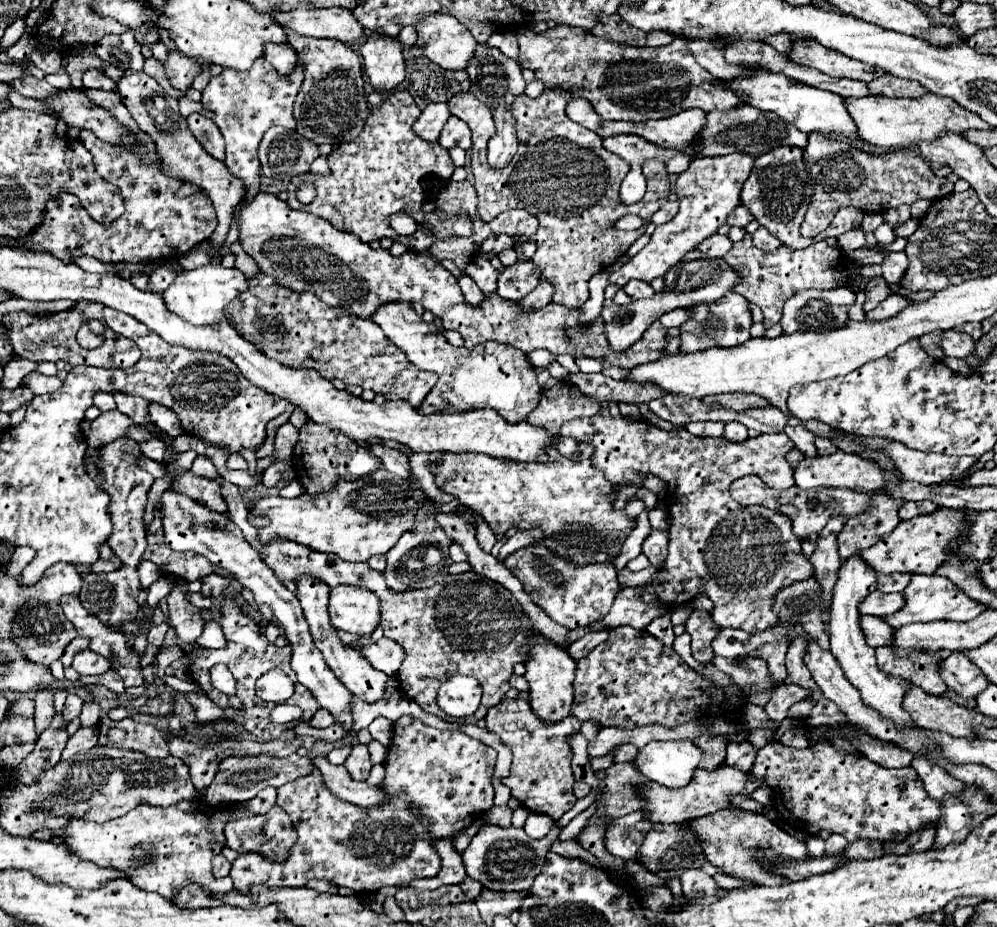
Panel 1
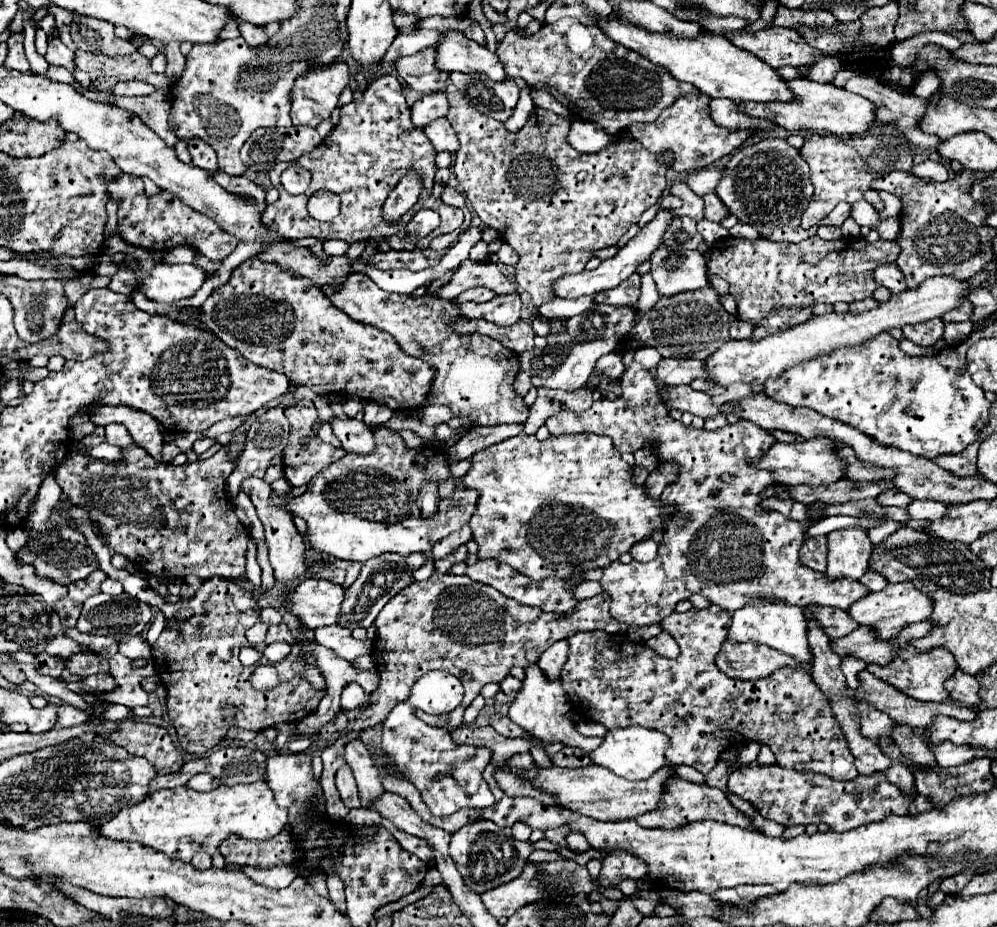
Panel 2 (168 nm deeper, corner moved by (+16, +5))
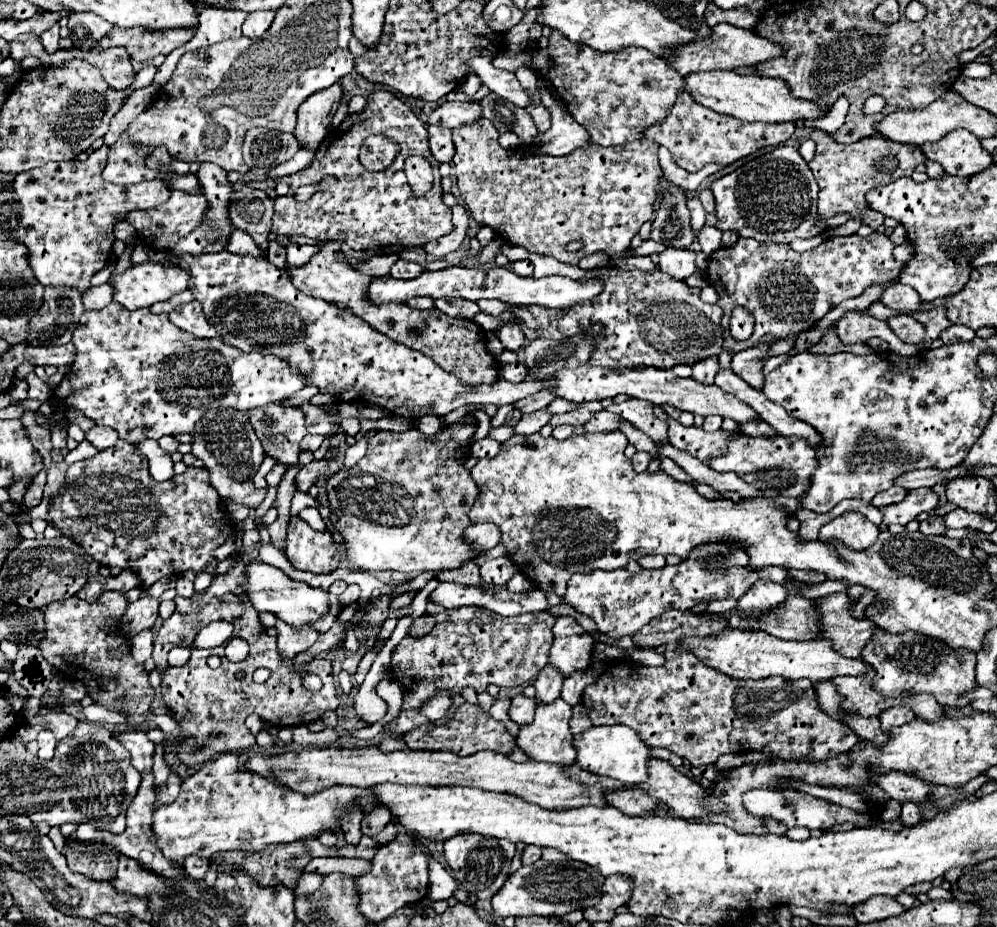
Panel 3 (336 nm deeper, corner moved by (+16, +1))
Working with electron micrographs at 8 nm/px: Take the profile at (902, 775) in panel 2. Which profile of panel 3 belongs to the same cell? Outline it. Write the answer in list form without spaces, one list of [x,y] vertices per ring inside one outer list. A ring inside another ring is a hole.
[[[902,804],[900,818],[902,818],[904,826],[914,826],[916,822],[920,822],[920,814],[918,814],[916,804]]]

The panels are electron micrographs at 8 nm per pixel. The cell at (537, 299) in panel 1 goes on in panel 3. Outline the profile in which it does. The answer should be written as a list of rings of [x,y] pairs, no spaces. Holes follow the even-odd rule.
[[[504,324],[500,330],[496,330],[504,348],[506,350],[512,350],[512,352],[518,352],[522,346],[524,346],[524,334],[520,330],[518,324]]]

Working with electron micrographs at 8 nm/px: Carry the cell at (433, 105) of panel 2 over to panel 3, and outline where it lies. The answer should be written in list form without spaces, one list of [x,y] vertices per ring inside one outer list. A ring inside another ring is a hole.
[[[444,102],[428,116],[428,124],[438,124],[444,128],[460,128],[468,122],[484,118],[480,102]]]

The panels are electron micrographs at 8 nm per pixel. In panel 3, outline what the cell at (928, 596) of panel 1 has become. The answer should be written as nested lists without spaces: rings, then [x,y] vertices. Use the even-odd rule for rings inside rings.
[[[844,592],[828,594],[828,598],[812,600],[820,610],[820,638],[826,638],[836,646],[838,654],[846,658],[860,658],[860,650],[872,638],[876,624],[870,618],[856,620],[850,616],[850,600]]]

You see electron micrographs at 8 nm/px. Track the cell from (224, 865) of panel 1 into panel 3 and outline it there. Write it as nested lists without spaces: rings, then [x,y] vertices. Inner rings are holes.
[[[188,856],[188,858],[184,858],[184,870],[194,880],[202,880],[206,870],[208,870],[208,866],[210,866],[208,858],[200,858],[200,856]]]

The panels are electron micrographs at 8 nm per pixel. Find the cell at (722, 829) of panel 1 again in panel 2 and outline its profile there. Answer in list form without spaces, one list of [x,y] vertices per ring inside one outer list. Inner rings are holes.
[[[674,778],[672,782],[666,784],[666,794],[660,800],[656,810],[646,812],[640,818],[636,818],[636,822],[644,828],[666,828],[666,830],[676,828],[676,826],[688,826],[688,822],[698,822],[698,820],[716,820],[716,822],[726,822],[726,824],[732,824],[732,826],[748,828],[748,830],[754,828],[752,820],[744,812],[736,810],[736,806],[730,804],[728,796],[722,790],[710,788],[706,784],[698,786],[698,784],[686,782],[682,778]]]

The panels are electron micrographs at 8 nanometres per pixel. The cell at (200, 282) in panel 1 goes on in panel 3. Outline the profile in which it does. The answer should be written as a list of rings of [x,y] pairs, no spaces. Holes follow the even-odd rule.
[[[144,262],[140,266],[130,266],[126,272],[112,276],[108,282],[114,288],[112,300],[122,304],[128,310],[138,310],[138,308],[148,308],[160,300],[170,300],[174,294],[180,294],[188,288],[190,276],[180,270],[178,266],[162,266],[154,262]]]

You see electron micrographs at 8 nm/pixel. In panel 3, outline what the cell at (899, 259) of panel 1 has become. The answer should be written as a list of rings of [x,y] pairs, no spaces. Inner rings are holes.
[[[900,282],[888,286],[884,290],[880,302],[888,308],[894,308],[894,310],[918,310],[918,306],[922,304],[916,290],[912,290],[910,286],[904,286]]]

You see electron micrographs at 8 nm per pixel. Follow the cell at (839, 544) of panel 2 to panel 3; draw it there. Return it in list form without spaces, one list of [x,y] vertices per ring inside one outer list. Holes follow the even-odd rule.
[[[852,512],[852,514],[840,514],[832,518],[832,522],[822,526],[820,540],[828,542],[830,538],[836,538],[854,550],[864,550],[876,542],[878,534],[880,530],[876,524],[872,524],[866,516]]]

